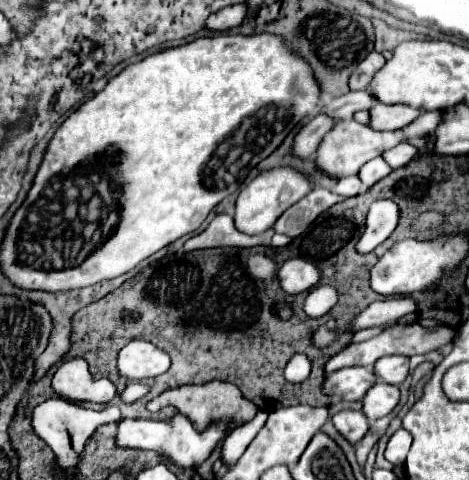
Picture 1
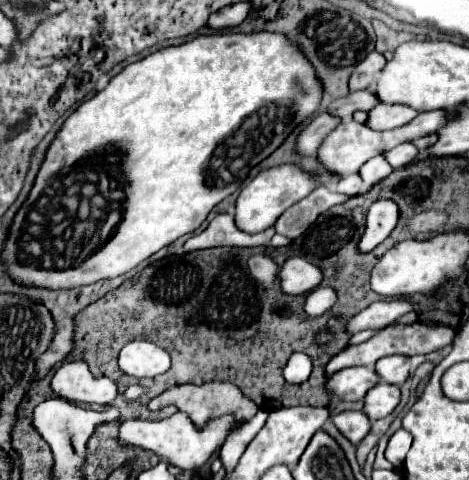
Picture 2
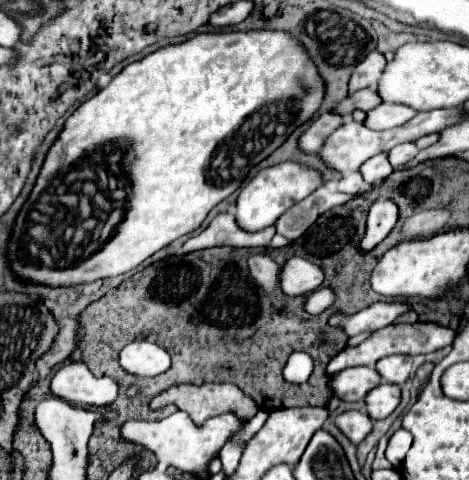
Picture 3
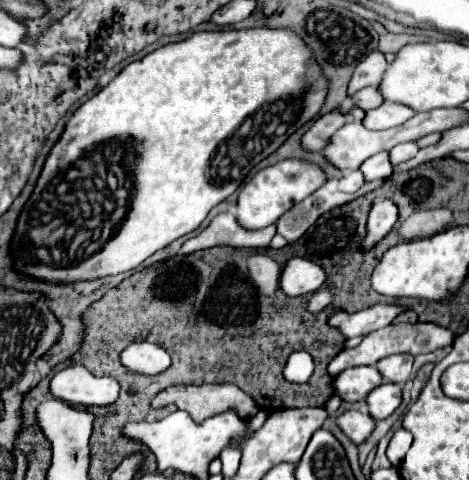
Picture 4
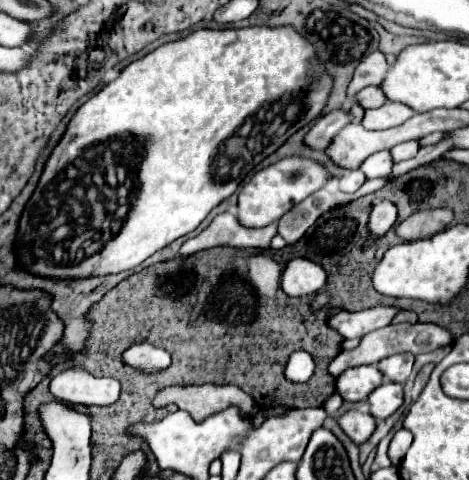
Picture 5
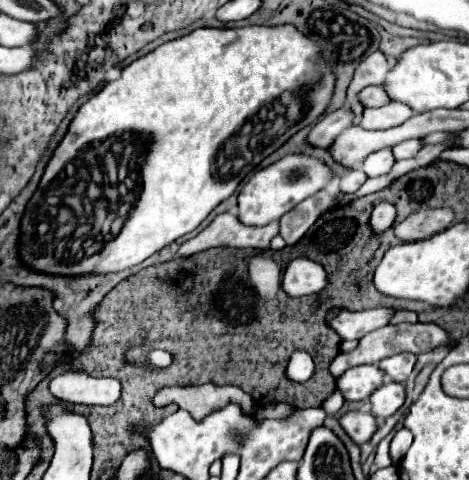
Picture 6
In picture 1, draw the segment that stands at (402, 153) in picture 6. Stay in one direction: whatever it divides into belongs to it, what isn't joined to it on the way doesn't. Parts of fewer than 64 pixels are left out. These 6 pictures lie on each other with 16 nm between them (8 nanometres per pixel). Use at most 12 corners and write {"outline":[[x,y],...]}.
{"outline":[[398,144],[384,152],[386,164],[396,168],[406,164],[416,156],[416,148]]}

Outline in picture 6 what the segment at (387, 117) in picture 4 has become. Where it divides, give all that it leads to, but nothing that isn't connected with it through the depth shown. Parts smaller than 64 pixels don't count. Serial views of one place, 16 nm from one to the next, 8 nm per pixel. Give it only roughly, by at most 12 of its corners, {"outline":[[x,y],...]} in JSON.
{"outline":[[388,102],[366,108],[360,126],[386,130],[404,124],[414,112],[406,104]]}

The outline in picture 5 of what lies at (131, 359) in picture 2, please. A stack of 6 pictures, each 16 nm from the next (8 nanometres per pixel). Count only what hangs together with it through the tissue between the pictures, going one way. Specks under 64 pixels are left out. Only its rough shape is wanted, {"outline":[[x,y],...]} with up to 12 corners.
{"outline":[[148,342],[132,344],[122,362],[140,372],[170,364],[166,350]]}

